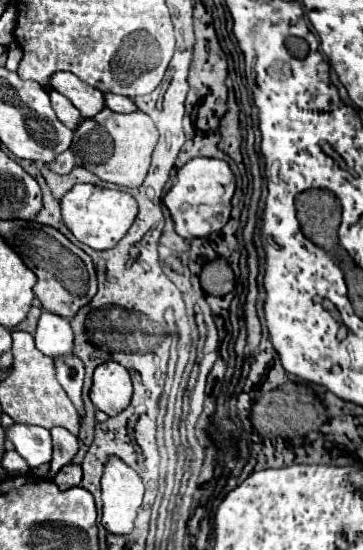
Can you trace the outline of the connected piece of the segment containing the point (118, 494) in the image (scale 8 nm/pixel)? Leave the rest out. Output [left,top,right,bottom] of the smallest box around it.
[102,456,142,534]

